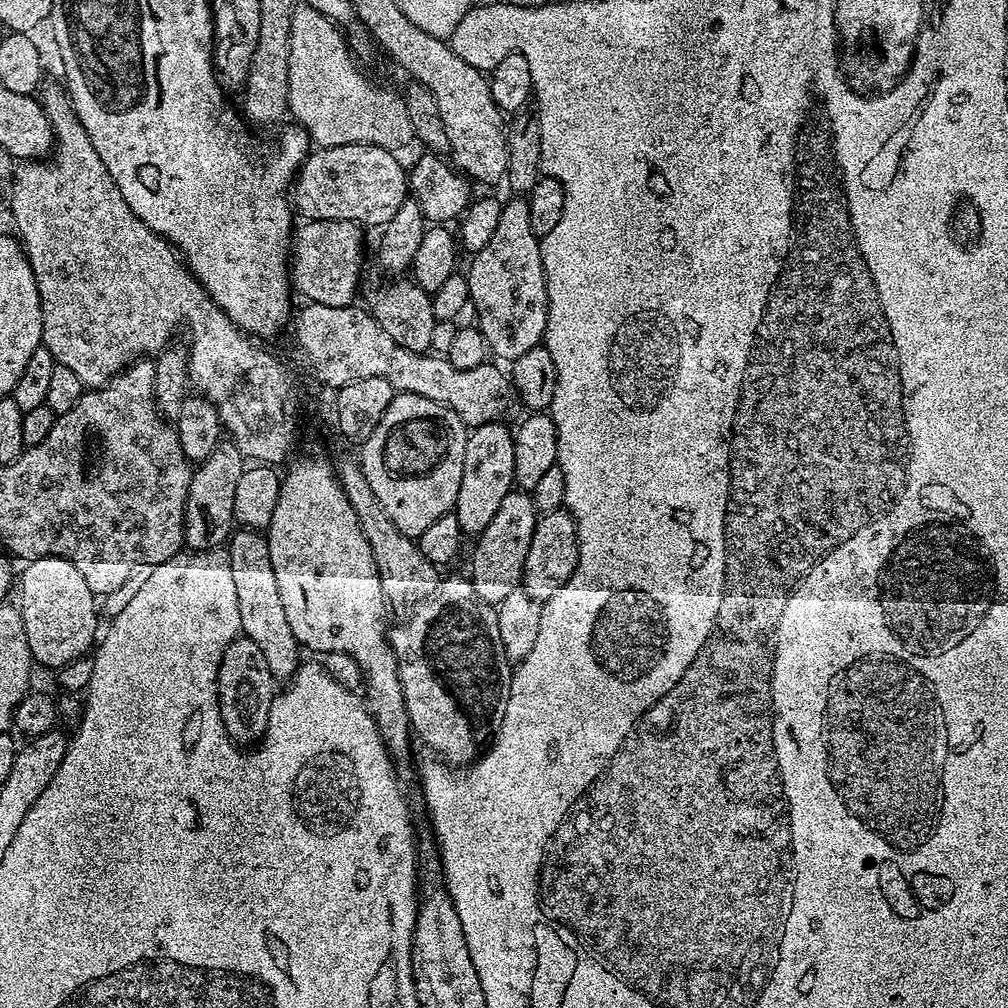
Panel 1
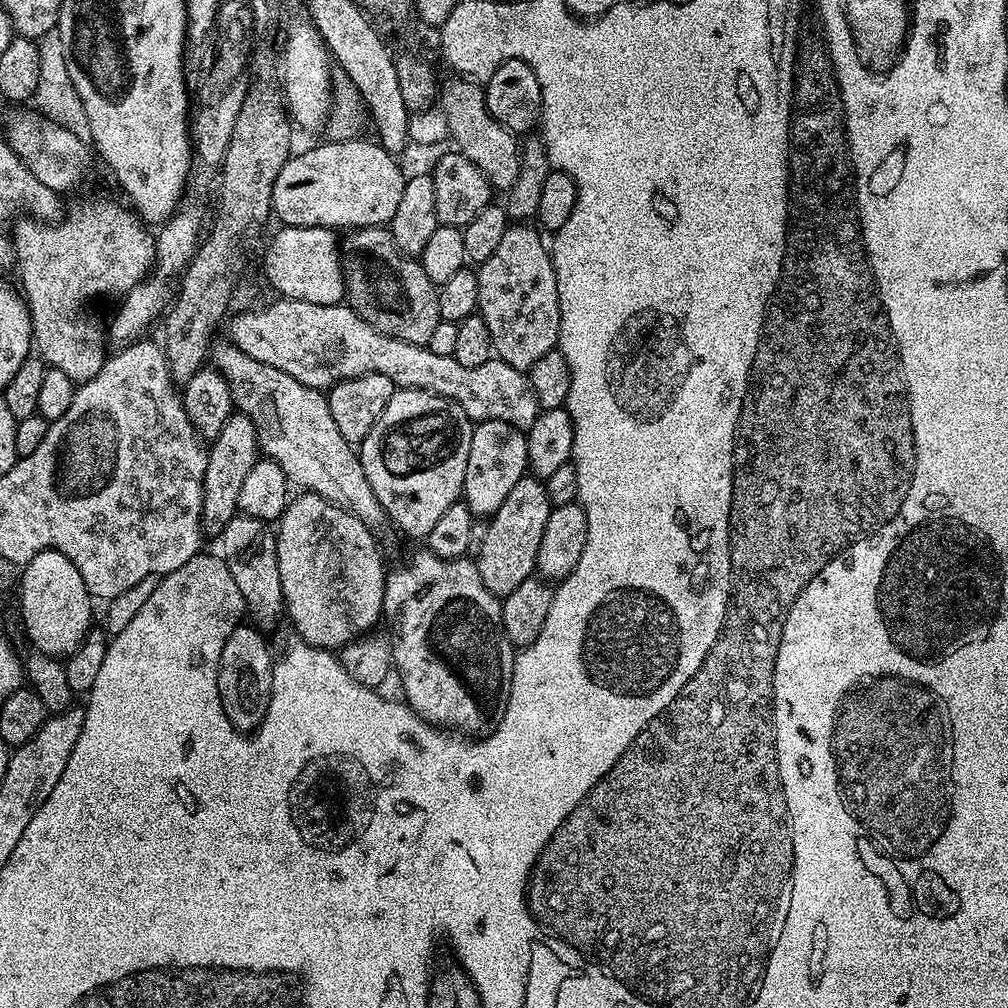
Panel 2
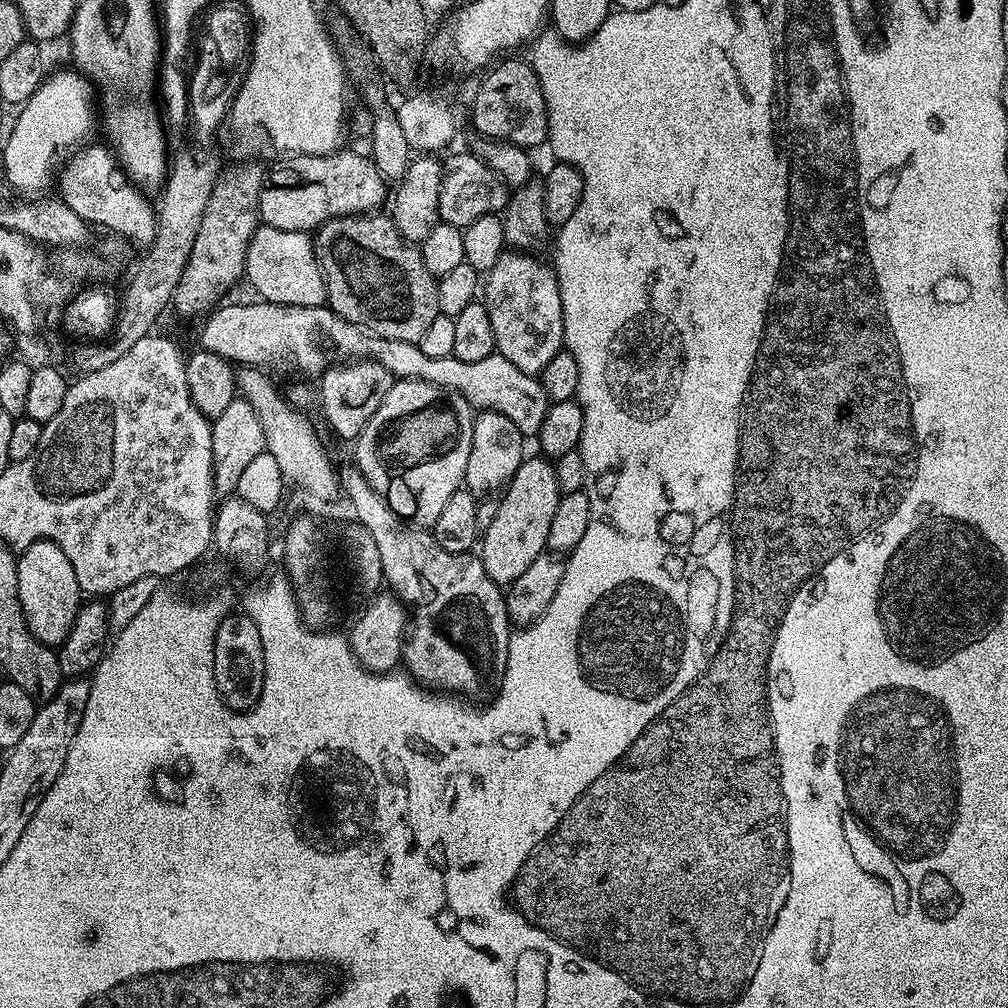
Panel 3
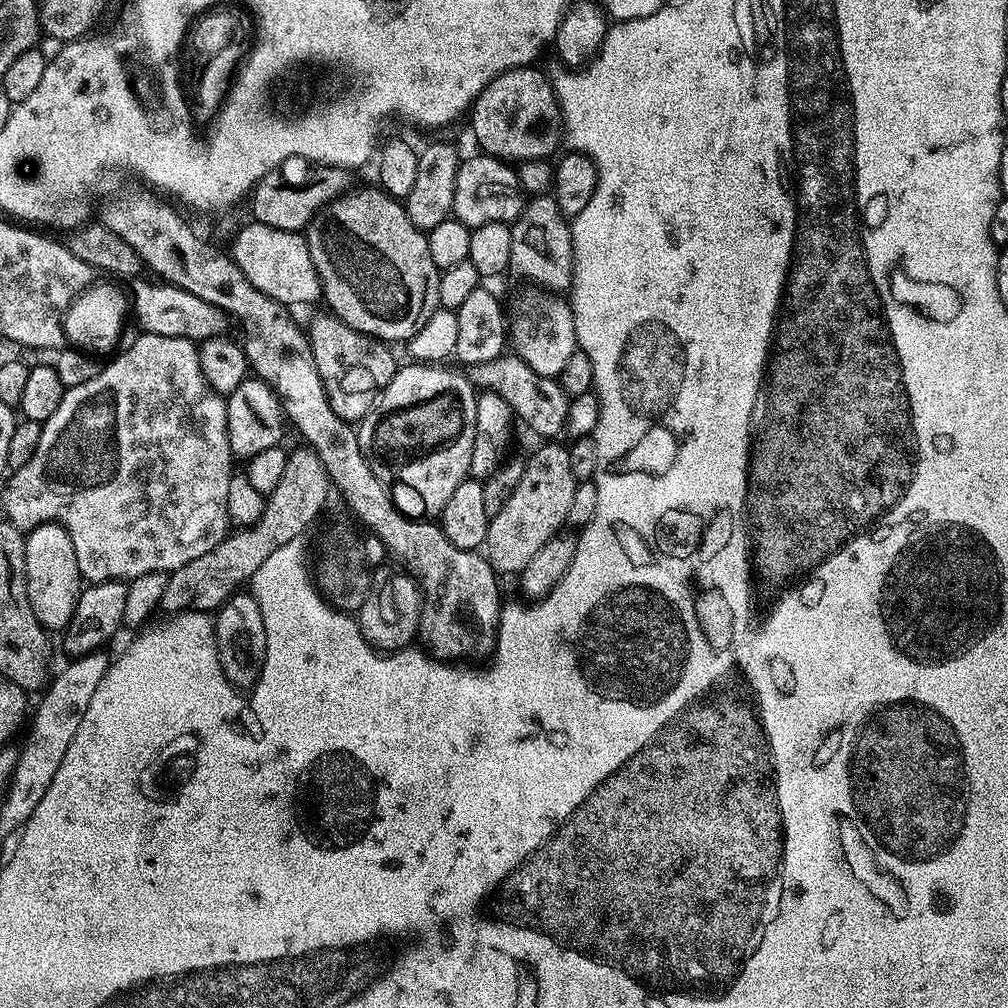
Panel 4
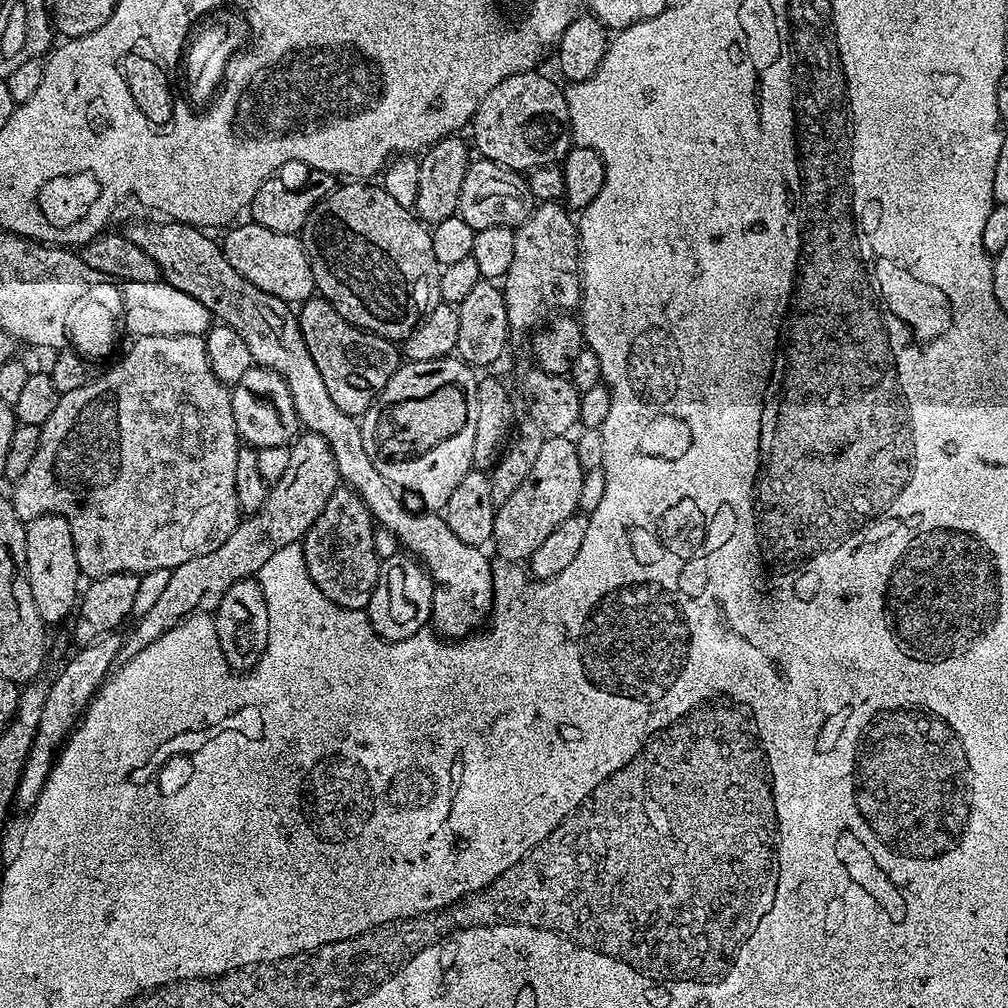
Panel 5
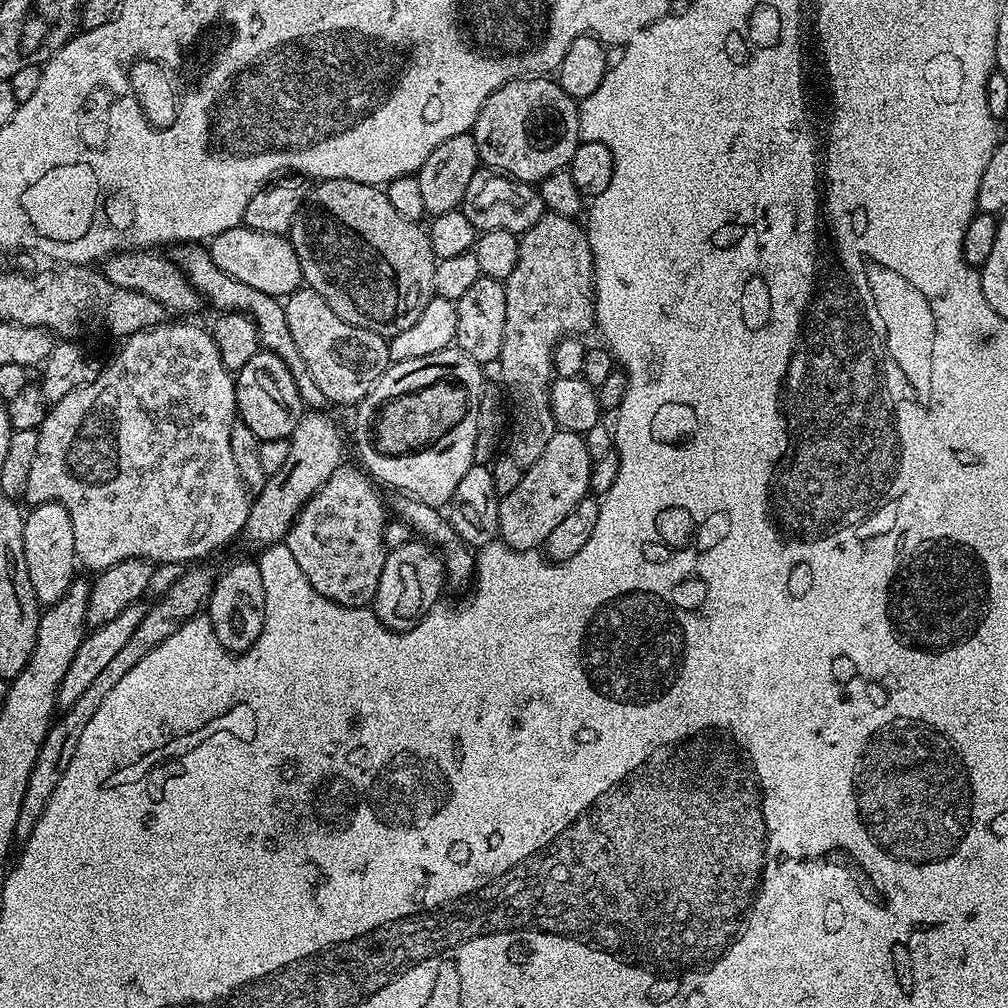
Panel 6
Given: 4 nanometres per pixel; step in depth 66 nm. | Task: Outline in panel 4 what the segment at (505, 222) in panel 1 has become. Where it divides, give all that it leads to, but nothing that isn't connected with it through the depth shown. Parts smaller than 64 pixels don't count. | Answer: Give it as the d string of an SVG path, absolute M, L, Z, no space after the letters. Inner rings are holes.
M528 287L521 296L506 304L510 348L517 358L530 366L530 370L534 370L534 374L556 378L566 365L566 360L578 349L572 306L563 295Z

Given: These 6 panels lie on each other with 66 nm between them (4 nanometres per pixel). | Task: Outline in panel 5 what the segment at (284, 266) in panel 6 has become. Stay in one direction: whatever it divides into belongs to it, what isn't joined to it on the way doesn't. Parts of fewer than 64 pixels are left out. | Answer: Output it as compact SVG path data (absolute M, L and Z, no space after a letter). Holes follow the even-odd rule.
M251 222L239 224L232 226L237 228L227 229L229 232L222 239L222 247L230 266L234 266L242 278L250 278L258 290L266 290L266 294L274 294L289 302L303 302L316 292L304 241L299 235L266 230L266 226Z

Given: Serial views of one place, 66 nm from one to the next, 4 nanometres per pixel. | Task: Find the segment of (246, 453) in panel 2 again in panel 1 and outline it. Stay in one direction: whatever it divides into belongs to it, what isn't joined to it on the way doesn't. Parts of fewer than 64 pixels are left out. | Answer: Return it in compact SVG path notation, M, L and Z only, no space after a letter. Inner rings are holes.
M228 438L214 446L210 458L195 465L184 511L184 542L192 552L211 552L227 545L234 531L234 493L245 467L245 456Z

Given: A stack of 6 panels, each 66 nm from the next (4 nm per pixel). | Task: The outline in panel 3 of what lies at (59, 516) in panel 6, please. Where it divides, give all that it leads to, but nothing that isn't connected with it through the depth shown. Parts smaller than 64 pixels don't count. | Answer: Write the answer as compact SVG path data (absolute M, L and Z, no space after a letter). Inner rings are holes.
M35 540L19 553L16 561L18 570L18 596L30 630L43 644L59 646L70 634L74 618L80 613L82 593L74 566L59 545L53 540Z

